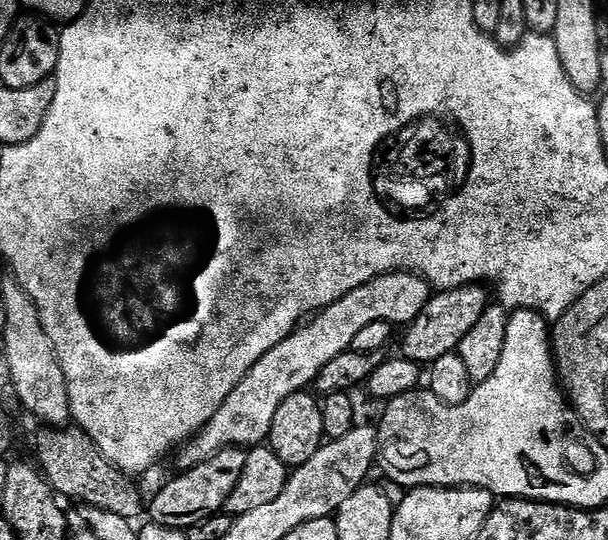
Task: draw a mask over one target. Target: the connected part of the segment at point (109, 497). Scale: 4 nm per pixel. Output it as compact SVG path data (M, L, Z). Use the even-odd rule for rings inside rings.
M63 425L53 429L44 429L38 435L38 459L40 470L50 486L59 496L70 499L84 499L84 503L108 509L120 517L134 521L144 511L144 499L138 492L133 478L120 470L92 441L87 431L77 425Z

